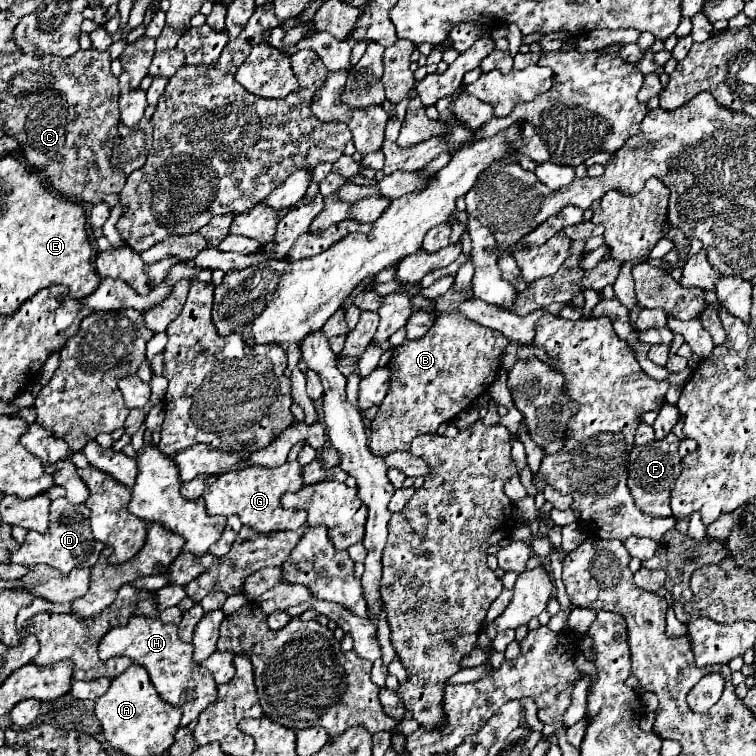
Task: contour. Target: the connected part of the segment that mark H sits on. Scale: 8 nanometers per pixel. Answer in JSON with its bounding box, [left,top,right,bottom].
[100,615,216,725]

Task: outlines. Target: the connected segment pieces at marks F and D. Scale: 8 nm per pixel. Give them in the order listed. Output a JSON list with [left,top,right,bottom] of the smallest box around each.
[[628,433,682,517],[10,499,104,573]]

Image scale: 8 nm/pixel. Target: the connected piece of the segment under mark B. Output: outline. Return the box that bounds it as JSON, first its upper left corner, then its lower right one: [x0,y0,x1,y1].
[368,313,508,457]

